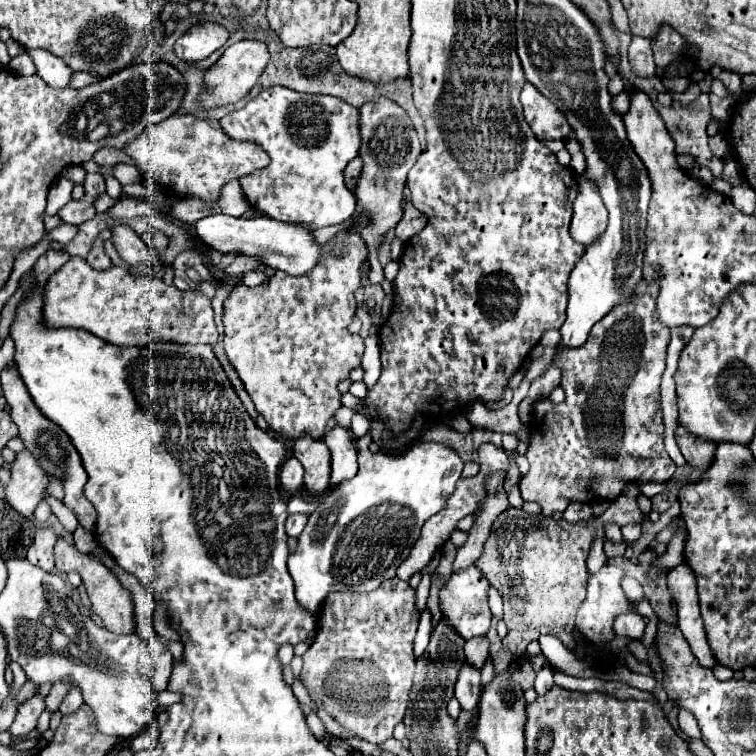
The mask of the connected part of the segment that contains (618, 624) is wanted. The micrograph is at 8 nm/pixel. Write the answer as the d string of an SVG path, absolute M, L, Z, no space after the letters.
M631 612L631 614L623 614L615 620L615 634L621 634L621 636L629 636L633 640L641 640L643 634L645 634L645 616L643 614L637 614L637 612Z

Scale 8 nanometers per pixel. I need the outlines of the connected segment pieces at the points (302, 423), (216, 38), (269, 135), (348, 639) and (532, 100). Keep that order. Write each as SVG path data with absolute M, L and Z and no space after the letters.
M339 232L323 250L323 260L307 276L289 276L275 272L267 286L247 288L235 286L225 300L225 352L239 372L255 408L265 416L267 424L285 434L297 438L309 434L317 440L325 436L327 422L341 408L339 382L349 378L349 372L361 364L365 350L359 334L349 334L347 326L355 316L355 290L361 286L361 264L367 260L367 244L357 234Z
M197 22L175 42L175 54L187 62L199 62L225 46L227 38L229 32L221 24Z
M271 86L259 92L257 98L245 104L245 108L235 110L221 118L223 130L235 138L235 140L251 140L255 144L261 144L263 150L271 156L271 164L263 170L257 170L249 176L245 176L241 182L241 188L257 210L263 214L275 218L275 220L287 220L287 222L303 222L309 224L309 228L323 228L331 224L345 222L355 212L355 196L347 188L343 170L345 166L359 154L359 110L345 100L339 100L335 96L323 96L323 94L303 94L295 92L283 86Z
M397 576L385 580L373 592L331 592L319 610L315 640L303 654L301 682L305 684L311 700L357 738L373 744L389 740L393 736L393 728L403 720L407 714L405 710L409 708L413 670L417 664L413 652L417 624L419 612L415 608L415 588Z
M529 82L523 86L521 104L525 108L525 120L541 142L565 140L569 136L571 128L563 112L559 112L559 108L555 108L555 104L551 104L551 100L539 94L539 90Z

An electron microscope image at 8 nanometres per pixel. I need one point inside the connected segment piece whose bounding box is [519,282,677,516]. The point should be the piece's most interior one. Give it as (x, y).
(610, 418)

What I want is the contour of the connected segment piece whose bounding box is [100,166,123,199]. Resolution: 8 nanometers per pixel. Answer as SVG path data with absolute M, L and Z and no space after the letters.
M101 166L100 173L105 177L106 193L114 199L119 199L123 195L122 185L113 176L112 170L112 167Z

